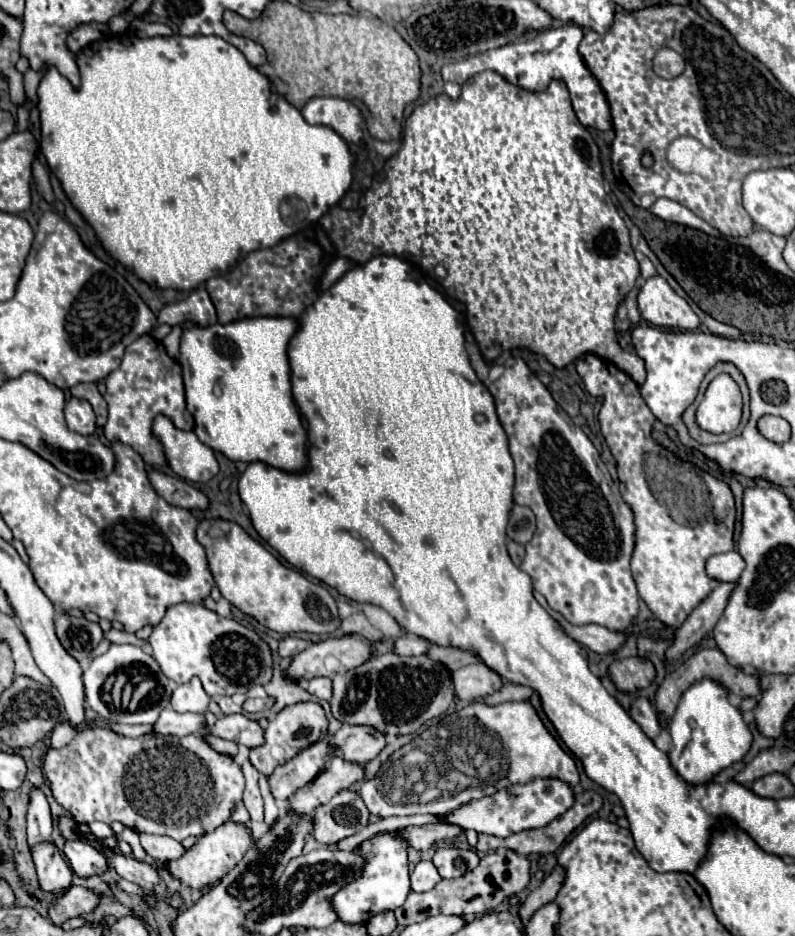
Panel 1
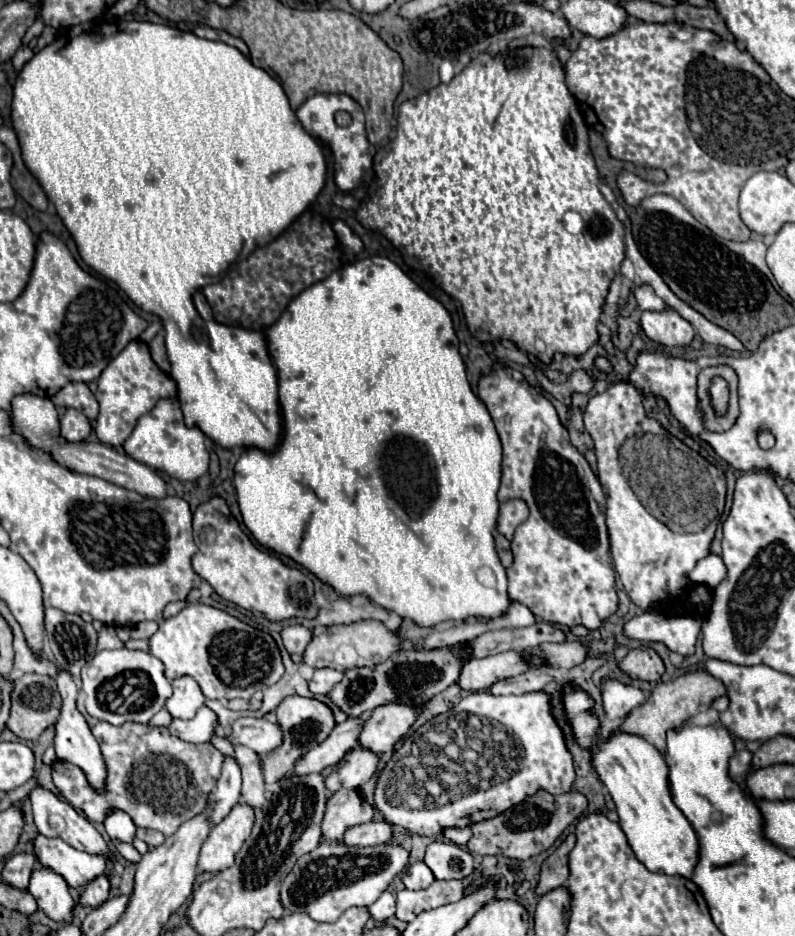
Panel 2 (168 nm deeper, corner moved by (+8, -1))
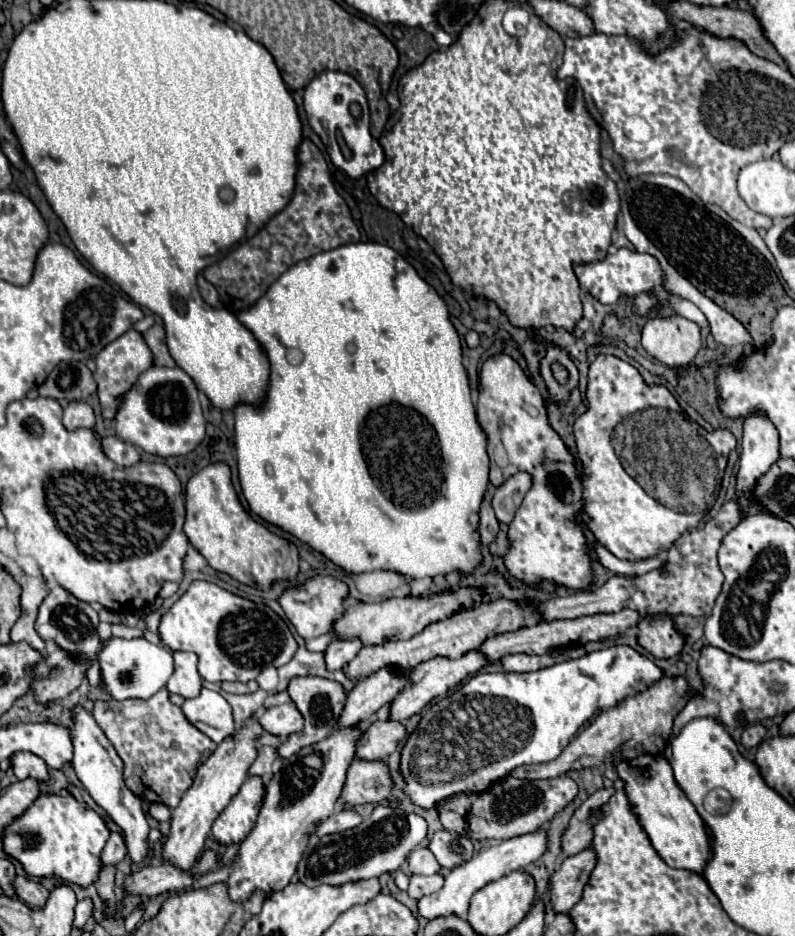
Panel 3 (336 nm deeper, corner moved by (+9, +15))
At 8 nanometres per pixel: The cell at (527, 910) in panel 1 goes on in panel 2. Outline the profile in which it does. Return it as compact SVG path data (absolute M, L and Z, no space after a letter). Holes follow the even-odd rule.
M568 834L566 840L556 848L556 852L548 856L548 860L544 862L542 872L540 872L540 882L538 882L538 888L536 888L538 896L546 894L546 892L550 892L558 886L566 886L568 876L570 876L568 854L574 848L574 844L576 844L576 836Z

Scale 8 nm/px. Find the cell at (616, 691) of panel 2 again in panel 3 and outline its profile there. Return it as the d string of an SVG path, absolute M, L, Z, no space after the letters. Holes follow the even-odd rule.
M611 646L537 672L477 672L453 694L433 704L419 720L415 732L407 738L399 762L399 772L405 780L403 792L415 806L423 810L437 808L443 800L457 794L489 792L495 784L505 780L517 766L543 764L555 760L577 734L577 730L597 710L617 706L617 702L637 692L643 692L661 676L663 672L649 658L641 656L629 646Z

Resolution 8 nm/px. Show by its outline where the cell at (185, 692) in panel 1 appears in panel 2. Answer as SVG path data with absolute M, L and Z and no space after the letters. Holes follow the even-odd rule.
M180 676L172 680L174 694L166 708L174 718L192 718L196 710L204 704L204 694L192 676Z

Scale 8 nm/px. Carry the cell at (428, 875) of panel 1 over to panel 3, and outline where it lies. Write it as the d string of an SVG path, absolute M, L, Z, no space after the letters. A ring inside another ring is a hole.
M419 846L415 848L411 854L409 854L409 872L411 874L435 874L441 870L439 862L435 860L433 852L425 846Z

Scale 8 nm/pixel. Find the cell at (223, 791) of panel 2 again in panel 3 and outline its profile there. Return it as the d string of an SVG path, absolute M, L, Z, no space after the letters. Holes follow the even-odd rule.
M203 688L197 698L185 700L181 710L195 728L199 728L217 744L221 744L229 736L235 736L237 732L231 706L219 692Z

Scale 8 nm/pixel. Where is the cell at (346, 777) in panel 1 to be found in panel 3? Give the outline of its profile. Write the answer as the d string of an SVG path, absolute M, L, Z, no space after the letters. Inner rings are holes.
M377 720L359 738L355 758L357 760L385 760L403 738L405 738L405 726L401 722Z

